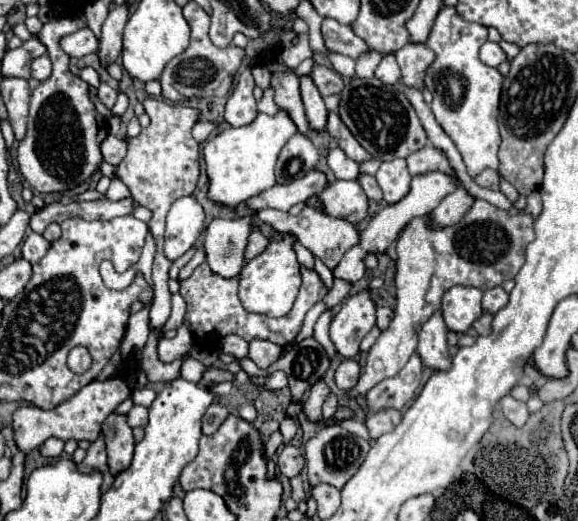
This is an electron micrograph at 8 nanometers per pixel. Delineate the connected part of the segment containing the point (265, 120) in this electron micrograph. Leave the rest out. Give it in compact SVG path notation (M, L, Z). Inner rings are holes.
M278 110L274 116L258 114L256 120L246 126L226 128L218 132L204 146L206 172L210 178L210 192L208 192L210 198L222 206L236 208L250 196L256 196L266 188L272 188L276 184L274 166L278 152L282 150L286 140L296 132L298 128L286 110Z

